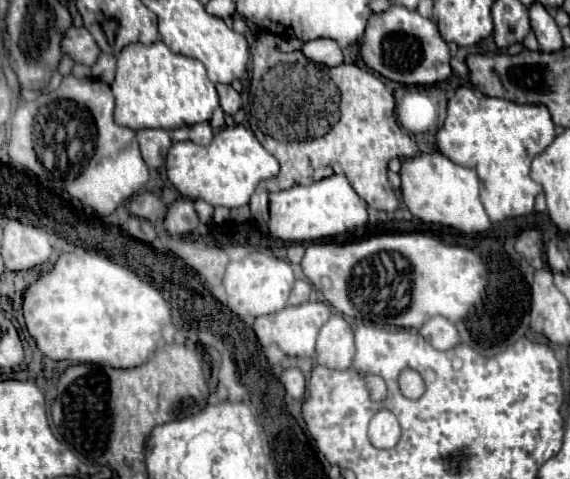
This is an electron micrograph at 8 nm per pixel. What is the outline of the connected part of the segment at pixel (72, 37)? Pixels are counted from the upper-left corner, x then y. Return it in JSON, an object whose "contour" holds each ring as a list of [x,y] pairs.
{"contour":[[[71,26],[63,40],[61,40],[61,50],[65,56],[69,56],[71,60],[91,66],[97,62],[97,56],[101,54],[101,50],[95,46],[95,40],[91,38],[91,34],[87,32],[87,28],[75,28]]]}

